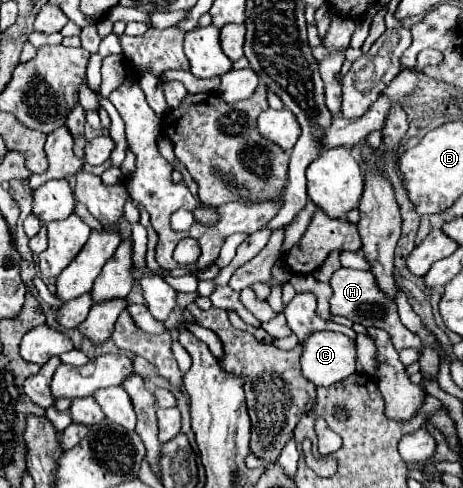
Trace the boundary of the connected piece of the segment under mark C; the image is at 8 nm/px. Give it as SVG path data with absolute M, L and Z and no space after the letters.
M322 330L302 342L300 364L314 386L332 386L356 372L356 346L340 332Z

